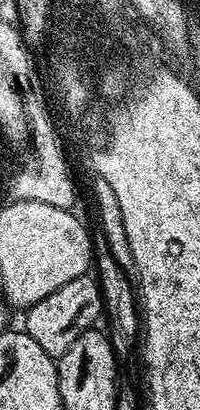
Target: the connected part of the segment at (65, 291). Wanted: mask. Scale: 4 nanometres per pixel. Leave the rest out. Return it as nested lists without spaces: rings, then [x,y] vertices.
[[[91,273],[78,276],[70,280],[70,284],[62,284],[58,292],[50,292],[50,296],[42,296],[34,305],[27,307],[22,323],[25,334],[29,334],[39,346],[42,352],[50,357],[59,359],[82,336],[82,332],[93,329],[96,322],[105,313],[104,297],[100,295],[100,283]]]

